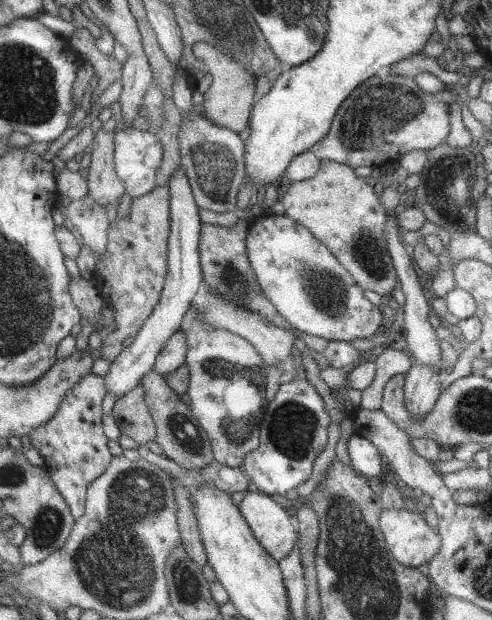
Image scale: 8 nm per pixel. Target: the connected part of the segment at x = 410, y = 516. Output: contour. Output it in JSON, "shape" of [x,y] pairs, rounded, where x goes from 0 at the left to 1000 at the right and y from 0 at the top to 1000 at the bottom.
{"shape":[[[778,821],[770,837],[783,879],[813,911],[862,916],[890,892],[892,865],[864,844],[854,826]]]}

